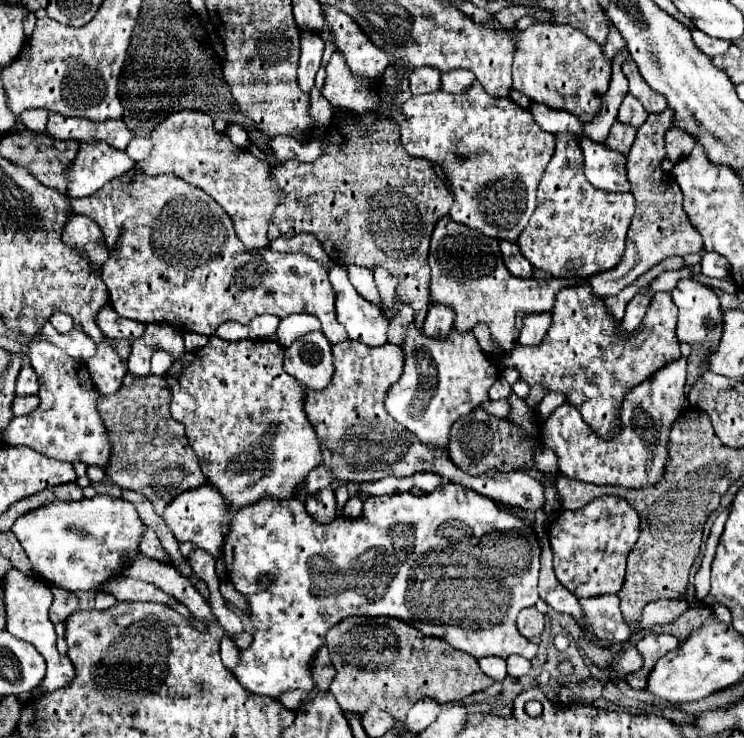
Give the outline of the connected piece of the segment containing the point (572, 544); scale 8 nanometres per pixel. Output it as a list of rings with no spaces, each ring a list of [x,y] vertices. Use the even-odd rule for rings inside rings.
[[[598,497],[576,511],[562,511],[550,523],[556,579],[578,599],[618,593],[624,585],[626,557],[638,539],[638,513],[616,497]]]

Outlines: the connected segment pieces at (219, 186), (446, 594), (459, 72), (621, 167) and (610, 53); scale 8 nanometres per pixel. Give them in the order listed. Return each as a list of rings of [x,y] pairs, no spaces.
[[[178,111],[168,115],[150,133],[154,143],[150,157],[142,159],[136,169],[148,175],[174,173],[186,183],[204,189],[232,219],[238,239],[250,251],[268,247],[268,219],[272,217],[282,193],[270,181],[270,167],[258,161],[248,149],[232,145],[226,133],[216,133],[212,117],[202,111]]]
[[[444,483],[444,485],[436,487],[430,495],[420,495],[420,497],[416,497],[412,493],[394,493],[394,495],[370,497],[364,503],[364,513],[360,519],[352,521],[352,519],[336,517],[328,525],[320,525],[318,521],[314,521],[314,517],[308,515],[308,511],[304,509],[304,503],[294,499],[294,497],[290,501],[264,499],[264,501],[258,501],[258,505],[248,505],[248,507],[238,509],[238,513],[234,515],[234,521],[230,525],[230,533],[224,541],[222,559],[226,563],[230,583],[248,601],[250,621],[254,627],[254,635],[252,635],[254,641],[250,643],[248,649],[240,651],[240,663],[232,669],[232,673],[236,675],[238,683],[244,689],[248,689],[250,693],[256,693],[256,695],[266,695],[266,697],[278,699],[278,695],[282,695],[286,691],[294,691],[294,689],[312,691],[314,689],[314,681],[312,681],[312,673],[310,673],[312,661],[314,661],[318,649],[324,645],[326,631],[346,617],[390,615],[390,617],[396,617],[400,621],[414,625],[424,635],[432,635],[432,637],[446,641],[448,645],[452,645],[452,647],[456,647],[456,649],[460,649],[460,651],[464,651],[476,659],[486,657],[486,655],[498,655],[498,657],[522,655],[526,659],[532,659],[536,655],[536,647],[530,645],[516,629],[516,615],[520,611],[518,601],[534,601],[534,597],[538,597],[538,593],[530,593],[530,589],[534,589],[534,577],[538,577],[538,569],[540,569],[540,545],[536,541],[536,535],[520,517],[512,515],[510,511],[502,511],[498,501],[494,501],[490,497],[482,497],[476,491],[466,489],[462,485],[456,485],[456,483]]]
[[[456,69],[456,71],[442,75],[442,91],[446,91],[446,93],[460,95],[466,89],[470,89],[472,83],[474,83],[474,73],[466,71],[466,69]]]
[[[582,137],[580,145],[584,151],[584,175],[596,189],[628,191],[630,181],[626,177],[626,165],[622,155],[614,153],[604,143],[596,143],[588,137]]]
[[[608,23],[608,29],[610,29],[610,33],[608,33],[608,39],[606,39],[606,45],[602,47],[602,51],[612,61],[616,57],[616,53],[626,49],[626,41],[622,39],[622,35],[618,33],[618,29],[612,23]]]

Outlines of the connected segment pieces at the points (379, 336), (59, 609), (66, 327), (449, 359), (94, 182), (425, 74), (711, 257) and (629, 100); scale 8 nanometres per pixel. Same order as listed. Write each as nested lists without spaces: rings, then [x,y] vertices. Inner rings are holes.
[[[334,265],[328,271],[328,279],[336,293],[338,321],[346,327],[348,339],[356,339],[371,347],[384,345],[388,341],[388,321],[374,305],[356,293],[348,281],[346,269]]]
[[[50,587],[50,589],[54,593],[54,603],[50,607],[50,621],[52,623],[60,623],[70,613],[78,611],[78,599],[76,599],[74,593],[64,591],[64,589],[56,589],[56,587]]]
[[[54,311],[48,321],[54,325],[54,329],[56,329],[58,333],[68,333],[68,331],[74,327],[74,321],[70,319],[70,315],[60,313],[60,311]]]
[[[412,325],[408,343],[402,349],[406,359],[404,373],[386,395],[386,411],[400,425],[406,423],[406,429],[420,441],[446,447],[452,423],[488,399],[488,389],[494,385],[498,369],[486,359],[472,333],[456,333],[454,329],[448,339],[438,341],[424,337]],[[430,407],[436,407],[436,413],[428,413],[426,409]],[[426,423],[430,423],[430,429],[426,429]]]
[[[104,143],[82,145],[76,161],[68,167],[68,197],[88,197],[110,179],[128,173],[132,167],[134,161],[124,151],[112,149]]]
[[[432,67],[416,69],[410,77],[410,89],[412,89],[412,95],[438,91],[440,89],[440,73]]]
[[[704,253],[702,263],[700,263],[700,273],[706,277],[726,277],[728,271],[728,261],[718,255],[718,253]]]
[[[626,95],[620,111],[618,111],[618,121],[620,123],[628,123],[632,127],[640,127],[648,117],[648,111],[642,109],[642,103],[638,103],[638,99],[634,99],[632,95]]]

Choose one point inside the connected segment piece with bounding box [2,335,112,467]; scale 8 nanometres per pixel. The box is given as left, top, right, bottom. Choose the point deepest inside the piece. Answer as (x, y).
(66, 426)

